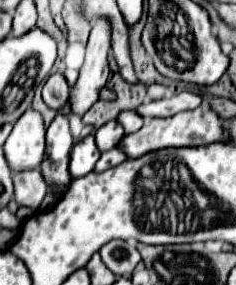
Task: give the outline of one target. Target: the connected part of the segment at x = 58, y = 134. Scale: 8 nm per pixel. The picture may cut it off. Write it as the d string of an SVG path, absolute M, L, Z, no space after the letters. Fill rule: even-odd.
M58 112L46 130L46 158L40 168L42 168L44 180L56 186L60 194L66 192L72 180L68 174L68 156L72 146L74 142L68 128L68 116Z

